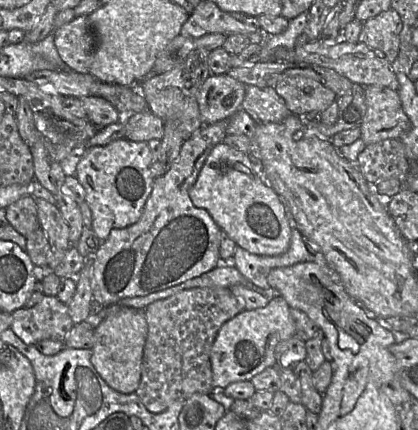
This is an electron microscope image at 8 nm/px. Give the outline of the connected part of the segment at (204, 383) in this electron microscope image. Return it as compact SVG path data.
M229 288L181 290L144 309L147 338L143 350L141 379L135 393L152 413L165 411L176 400L213 390L210 350L221 326L245 310Z

